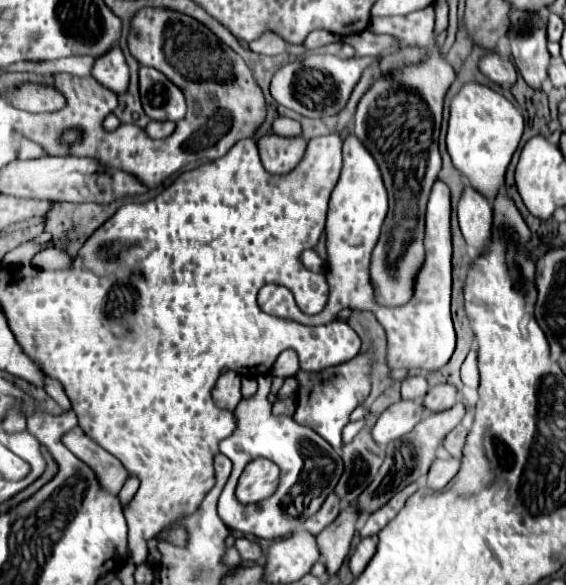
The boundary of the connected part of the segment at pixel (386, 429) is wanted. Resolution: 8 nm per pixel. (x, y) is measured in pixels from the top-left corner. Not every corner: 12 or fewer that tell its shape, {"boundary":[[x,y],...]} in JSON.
{"boundary":[[419,401],[387,407],[373,441],[389,445],[409,433],[425,415]]}

